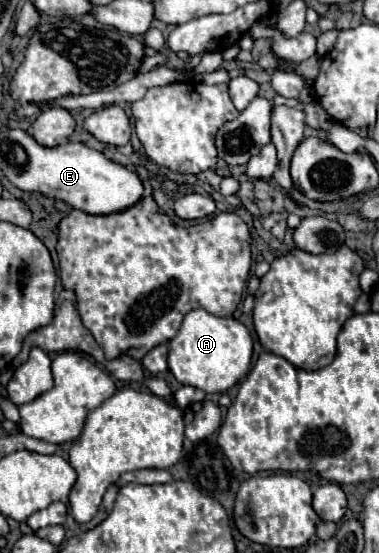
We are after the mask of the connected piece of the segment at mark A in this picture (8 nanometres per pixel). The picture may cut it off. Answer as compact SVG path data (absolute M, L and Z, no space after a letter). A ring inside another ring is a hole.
M203 308L185 314L179 332L169 342L169 370L187 386L195 386L207 394L227 392L239 384L251 366L253 338L249 330L235 318L219 318Z

